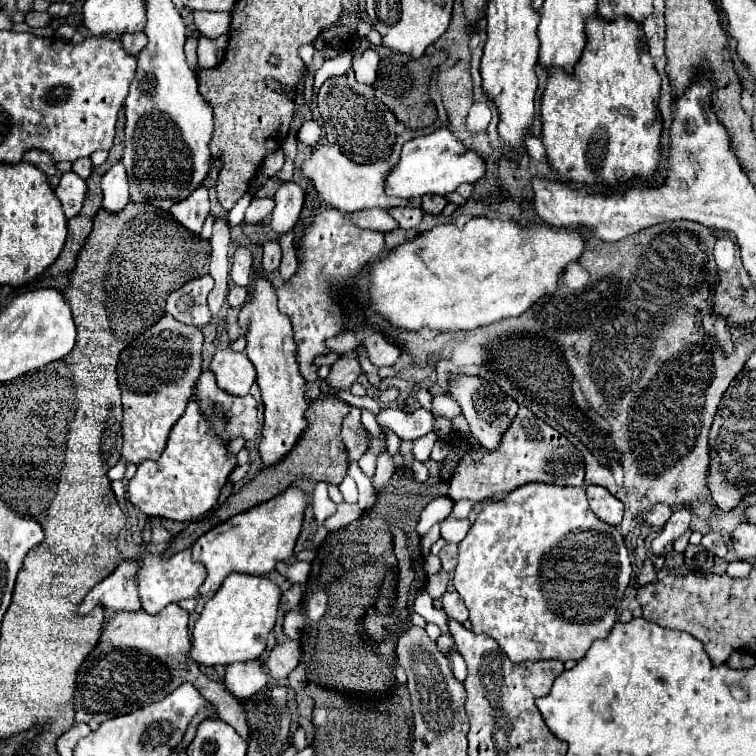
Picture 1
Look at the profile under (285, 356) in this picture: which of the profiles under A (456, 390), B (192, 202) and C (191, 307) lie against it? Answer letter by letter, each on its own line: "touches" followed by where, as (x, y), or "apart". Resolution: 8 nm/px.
A: apart
B: apart
C: apart

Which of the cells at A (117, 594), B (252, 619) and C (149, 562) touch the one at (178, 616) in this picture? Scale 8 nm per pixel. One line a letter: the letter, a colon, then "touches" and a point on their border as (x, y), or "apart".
A: touches (126, 610)
B: touches (189, 653)
C: touches (159, 611)

